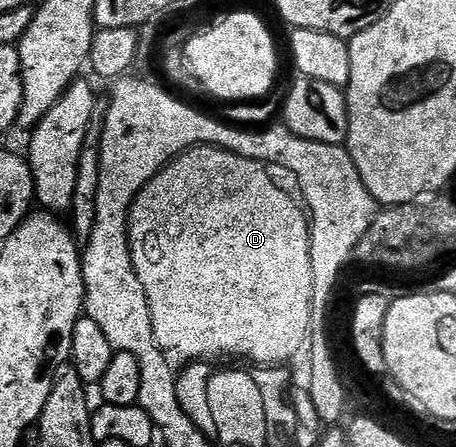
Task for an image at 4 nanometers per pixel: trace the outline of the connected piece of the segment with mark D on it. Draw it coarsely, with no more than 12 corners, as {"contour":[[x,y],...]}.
{"contour":[[198,145],[127,239],[169,356],[282,367],[311,306],[309,218]]}

